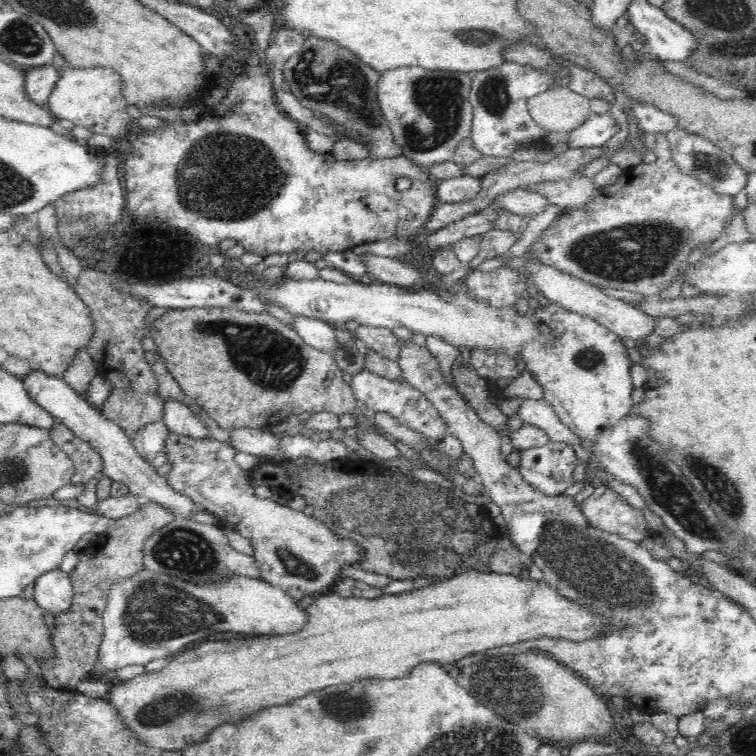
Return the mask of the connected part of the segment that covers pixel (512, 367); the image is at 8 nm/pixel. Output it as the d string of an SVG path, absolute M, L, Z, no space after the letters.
M482 351L470 352L470 364L473 370L482 378L496 380L499 378L515 379L520 370L515 362L503 354L482 353Z

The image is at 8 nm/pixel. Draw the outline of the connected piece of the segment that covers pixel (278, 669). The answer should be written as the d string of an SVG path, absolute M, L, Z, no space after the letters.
M474 569L462 574L457 574L449 578L449 580L444 579L435 584L404 591L400 594L383 594L378 598L361 598L356 596L344 598L344 596L340 596L340 594L333 589L319 594L319 597L316 595L316 599L308 608L304 609L304 611L306 615L306 626L304 626L302 630L298 630L298 632L288 634L278 633L272 636L264 635L258 636L258 638L248 638L248 640L234 640L234 642L204 642L204 644L200 644L199 642L195 647L170 658L166 668L162 668L162 670L157 670L156 672L146 672L144 676L138 676L138 678L130 680L130 682L124 682L114 686L112 690L110 690L107 699L110 704L120 709L122 719L128 721L130 729L134 729L147 746L184 751L201 744L214 728L218 728L218 726L222 726L222 724L228 724L232 716L234 716L234 718L236 718L238 714L240 714L240 716L250 716L250 714L260 712L262 708L268 708L268 706L290 704L292 700L302 698L302 696L306 696L306 694L310 694L310 692L314 692L314 690L318 690L318 688L326 688L326 686L334 686L334 684L350 682L350 680L362 680L362 676L408 676L408 674L412 672L412 668L423 662L432 661L440 664L452 663L479 652L486 652L486 650L490 650L490 648L500 648L500 646L508 646L508 644L538 639L543 636L564 637L564 639L581 641L582 639L597 635L602 629L604 629L604 631L611 629L607 628L607 620L605 620L605 618L597 618L597 616L593 616L591 612L587 612L585 608L581 608L579 604L567 602L563 596L559 596L555 590L551 590L551 588L543 582L543 579L536 581L530 579L527 575L523 578L516 578L510 574L500 575L494 572L484 573Z

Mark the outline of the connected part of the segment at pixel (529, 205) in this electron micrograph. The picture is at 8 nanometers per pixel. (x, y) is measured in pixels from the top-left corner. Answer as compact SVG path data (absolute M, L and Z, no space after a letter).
M520 189L508 192L504 196L496 196L496 203L502 203L506 210L524 216L525 214L540 214L552 206L550 199L534 189Z

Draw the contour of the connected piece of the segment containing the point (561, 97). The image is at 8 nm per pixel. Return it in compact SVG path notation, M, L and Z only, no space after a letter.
M552 86L544 92L531 96L528 99L527 107L532 120L552 138L562 131L571 131L578 128L585 120L588 120L591 114L588 98L572 91L568 86Z

